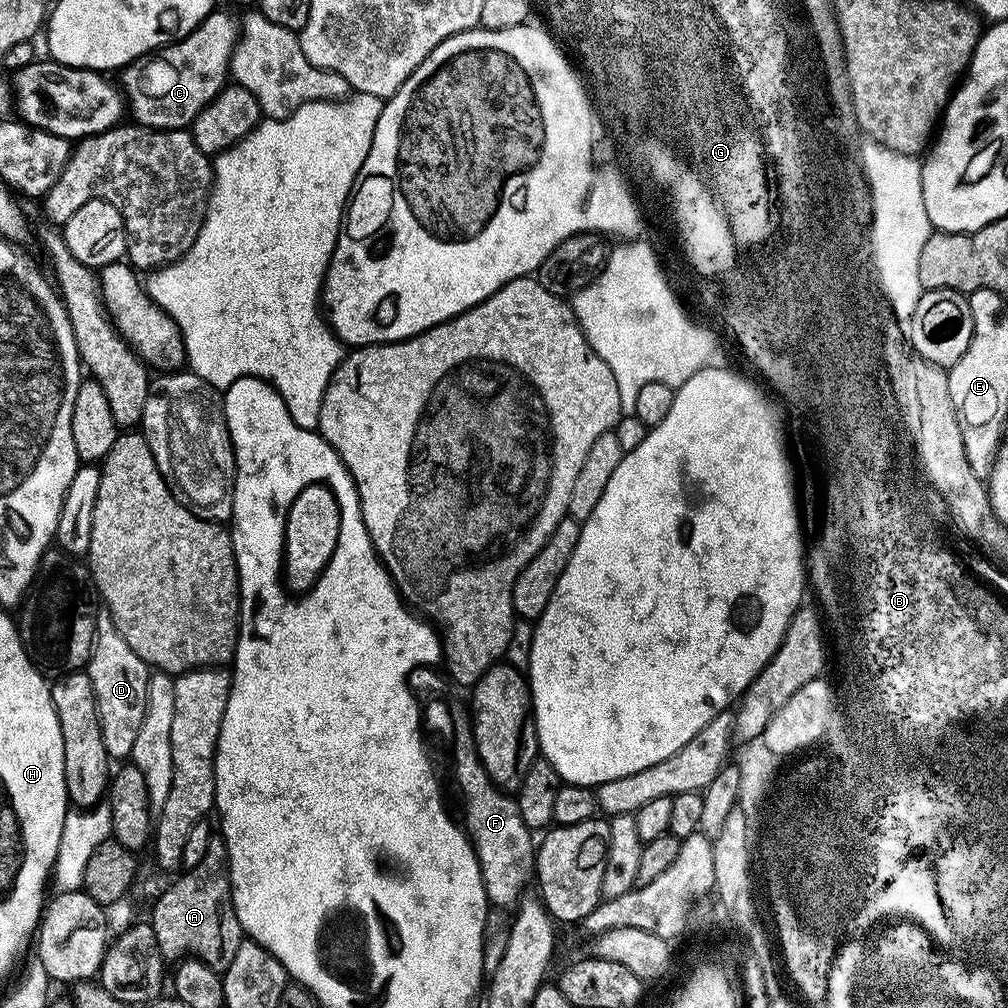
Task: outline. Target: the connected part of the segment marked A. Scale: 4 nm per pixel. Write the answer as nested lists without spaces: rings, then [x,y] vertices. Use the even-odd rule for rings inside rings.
[[[213,838],[202,863],[187,869],[176,879],[158,896],[150,917],[154,938],[158,938],[165,961],[195,958],[222,974],[230,962],[234,962],[234,954],[238,954],[246,940],[232,897],[232,869],[228,866],[227,844],[223,839]]]

